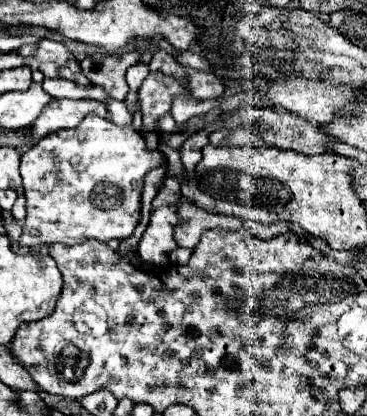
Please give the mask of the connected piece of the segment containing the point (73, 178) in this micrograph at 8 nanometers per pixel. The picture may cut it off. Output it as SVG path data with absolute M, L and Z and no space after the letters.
M87 114L77 128L65 128L39 140L21 156L23 192L27 196L27 230L19 240L21 247L47 244L79 244L87 238L107 242L111 238L127 240L141 220L141 192L145 176L165 166L165 156L159 150L149 150L145 138L133 126L115 126L97 114Z

